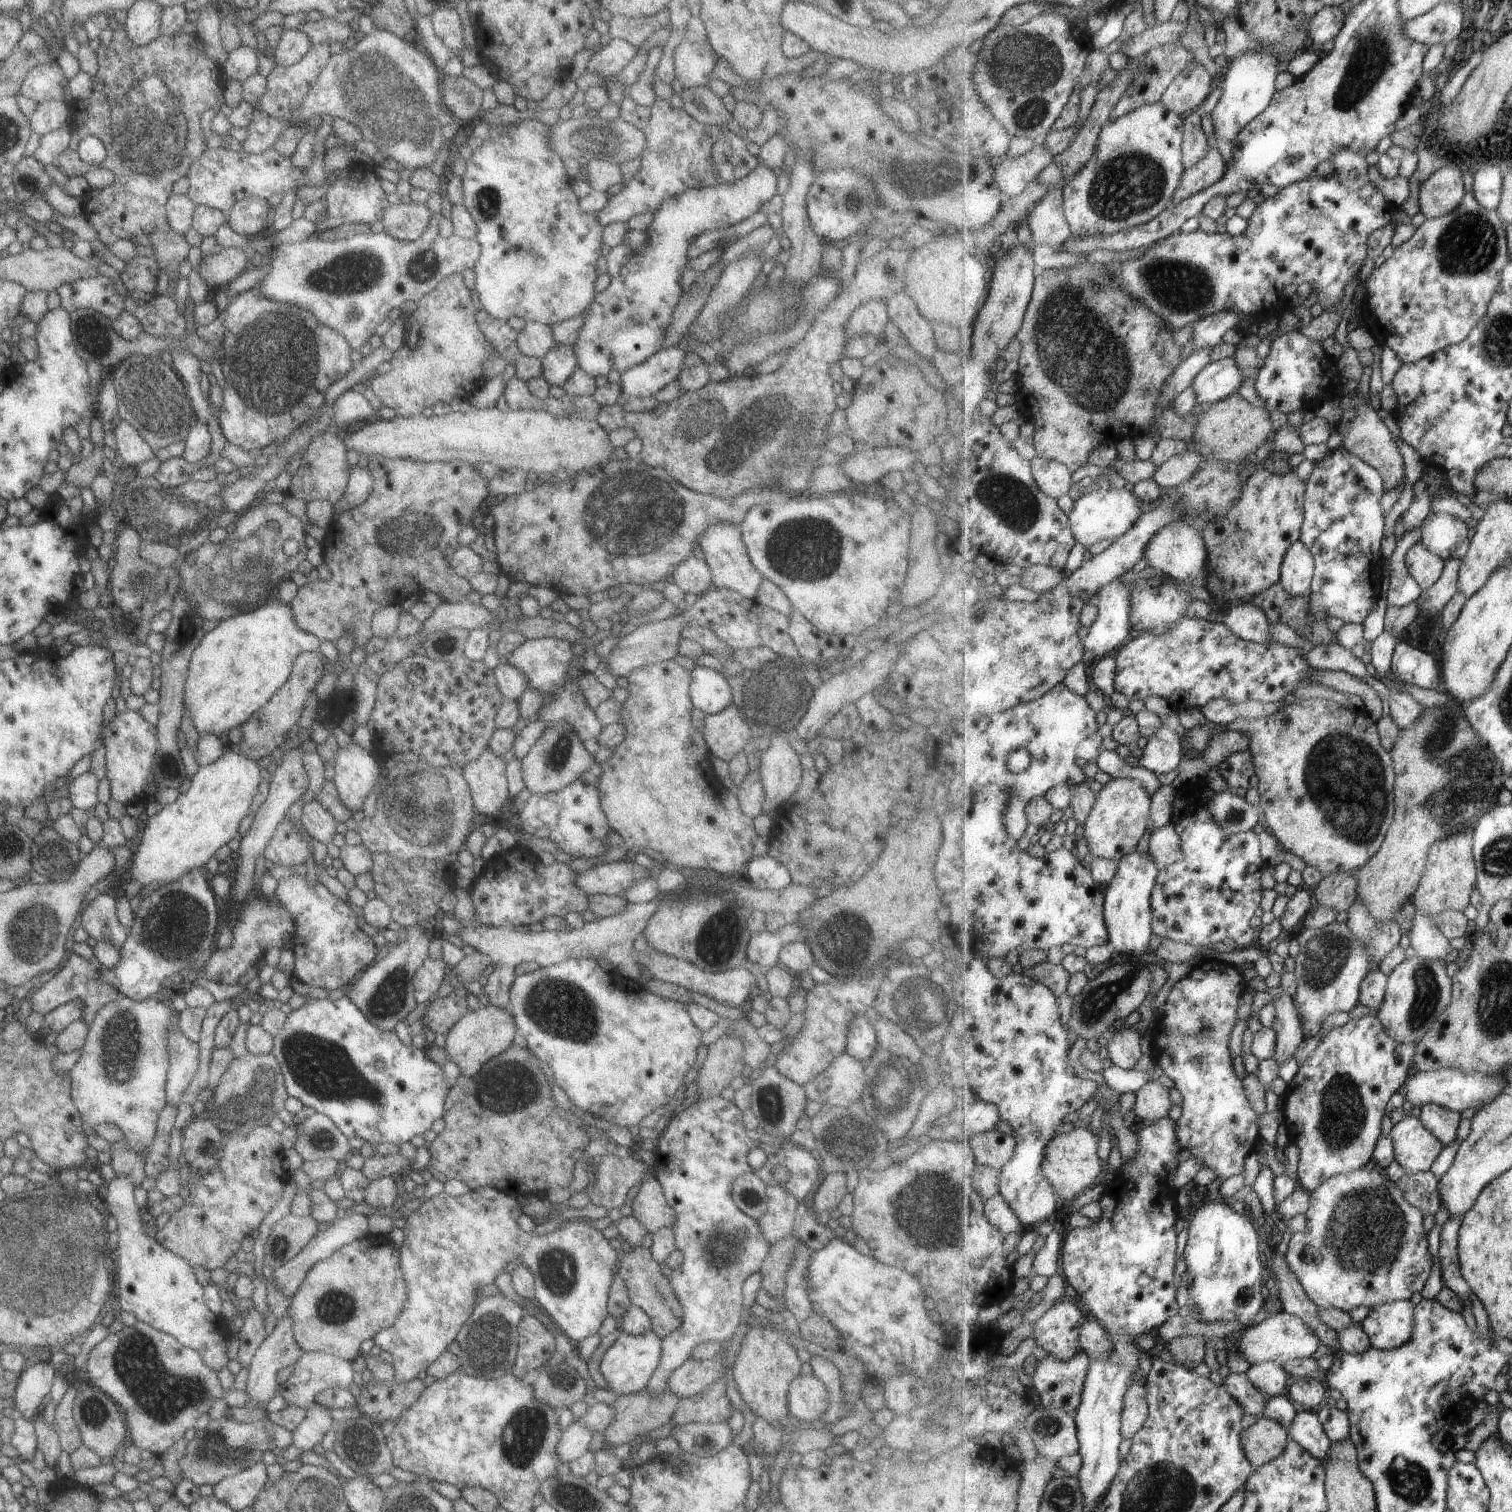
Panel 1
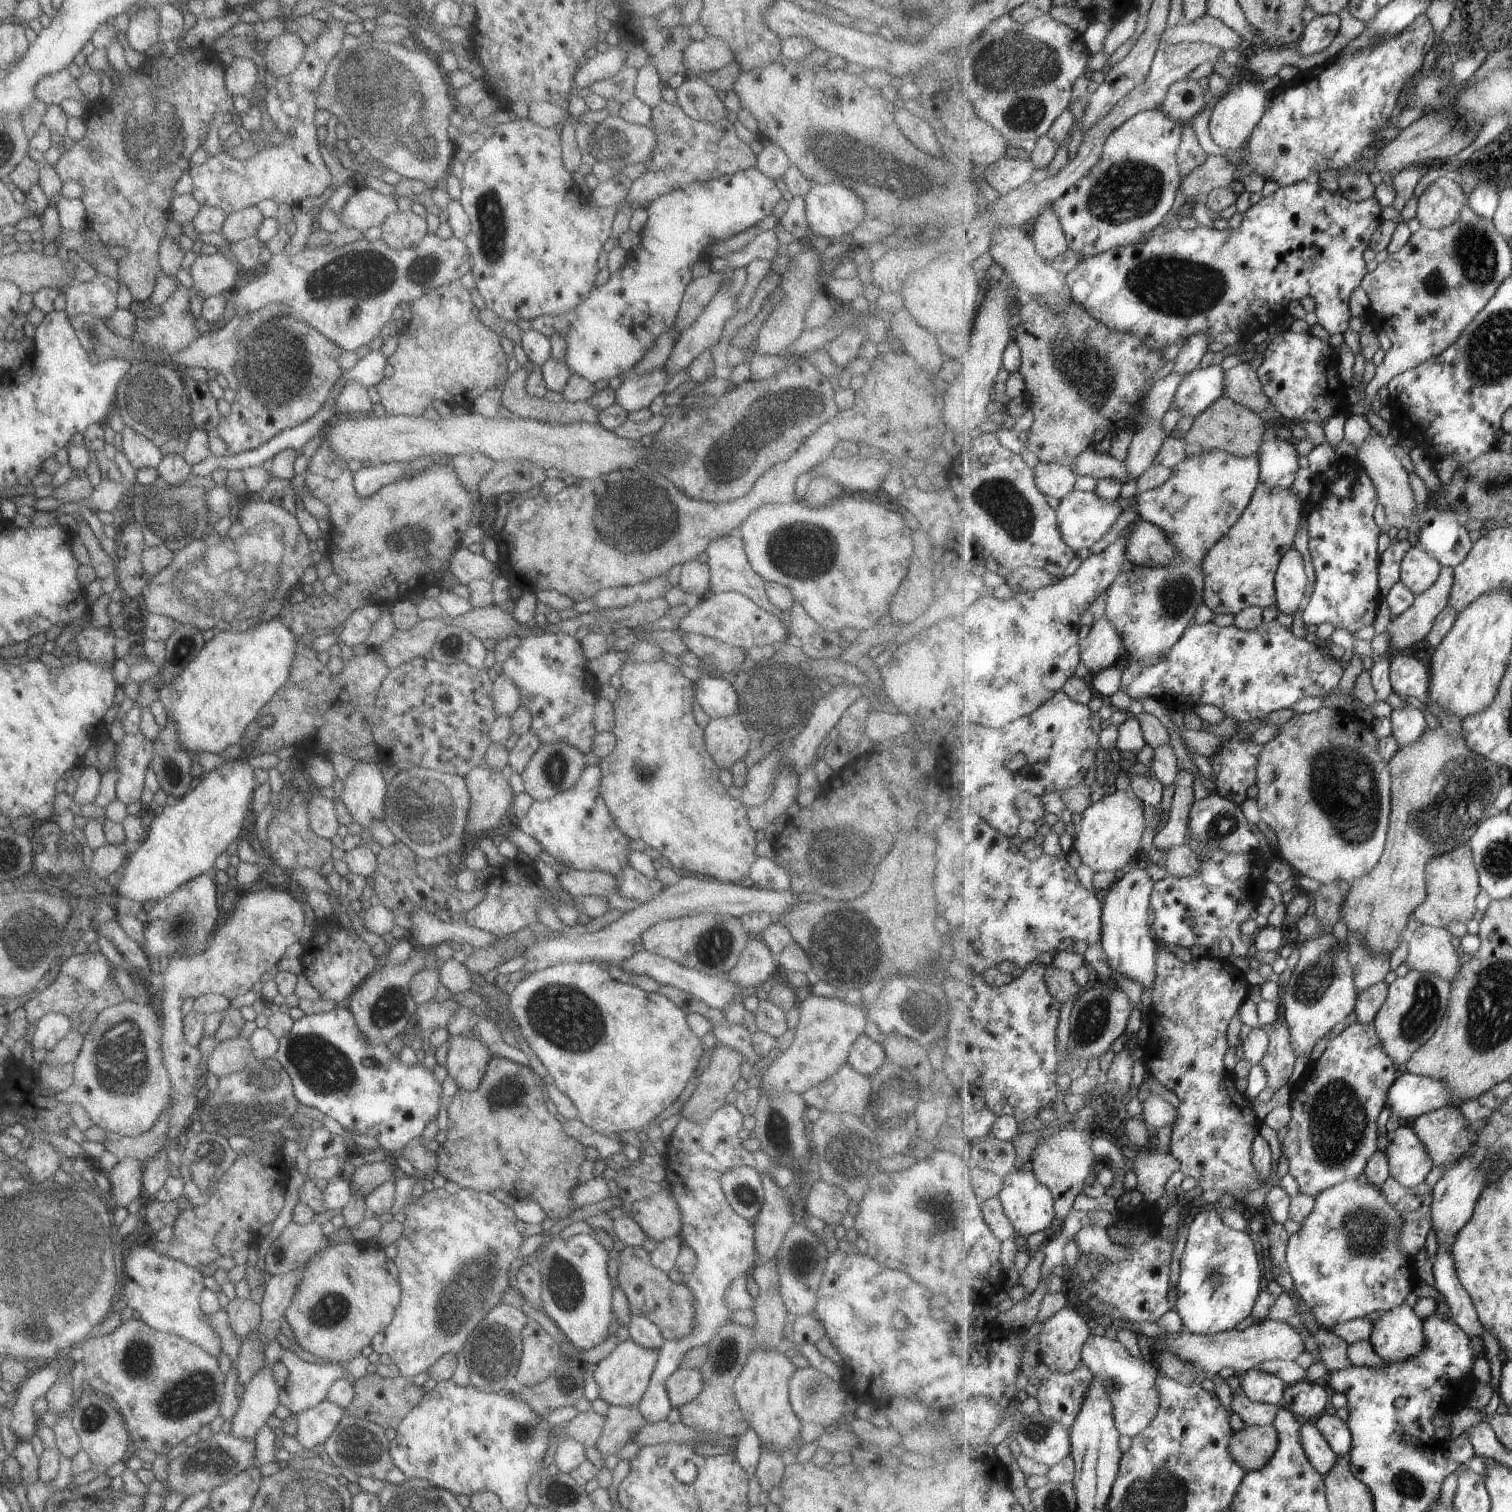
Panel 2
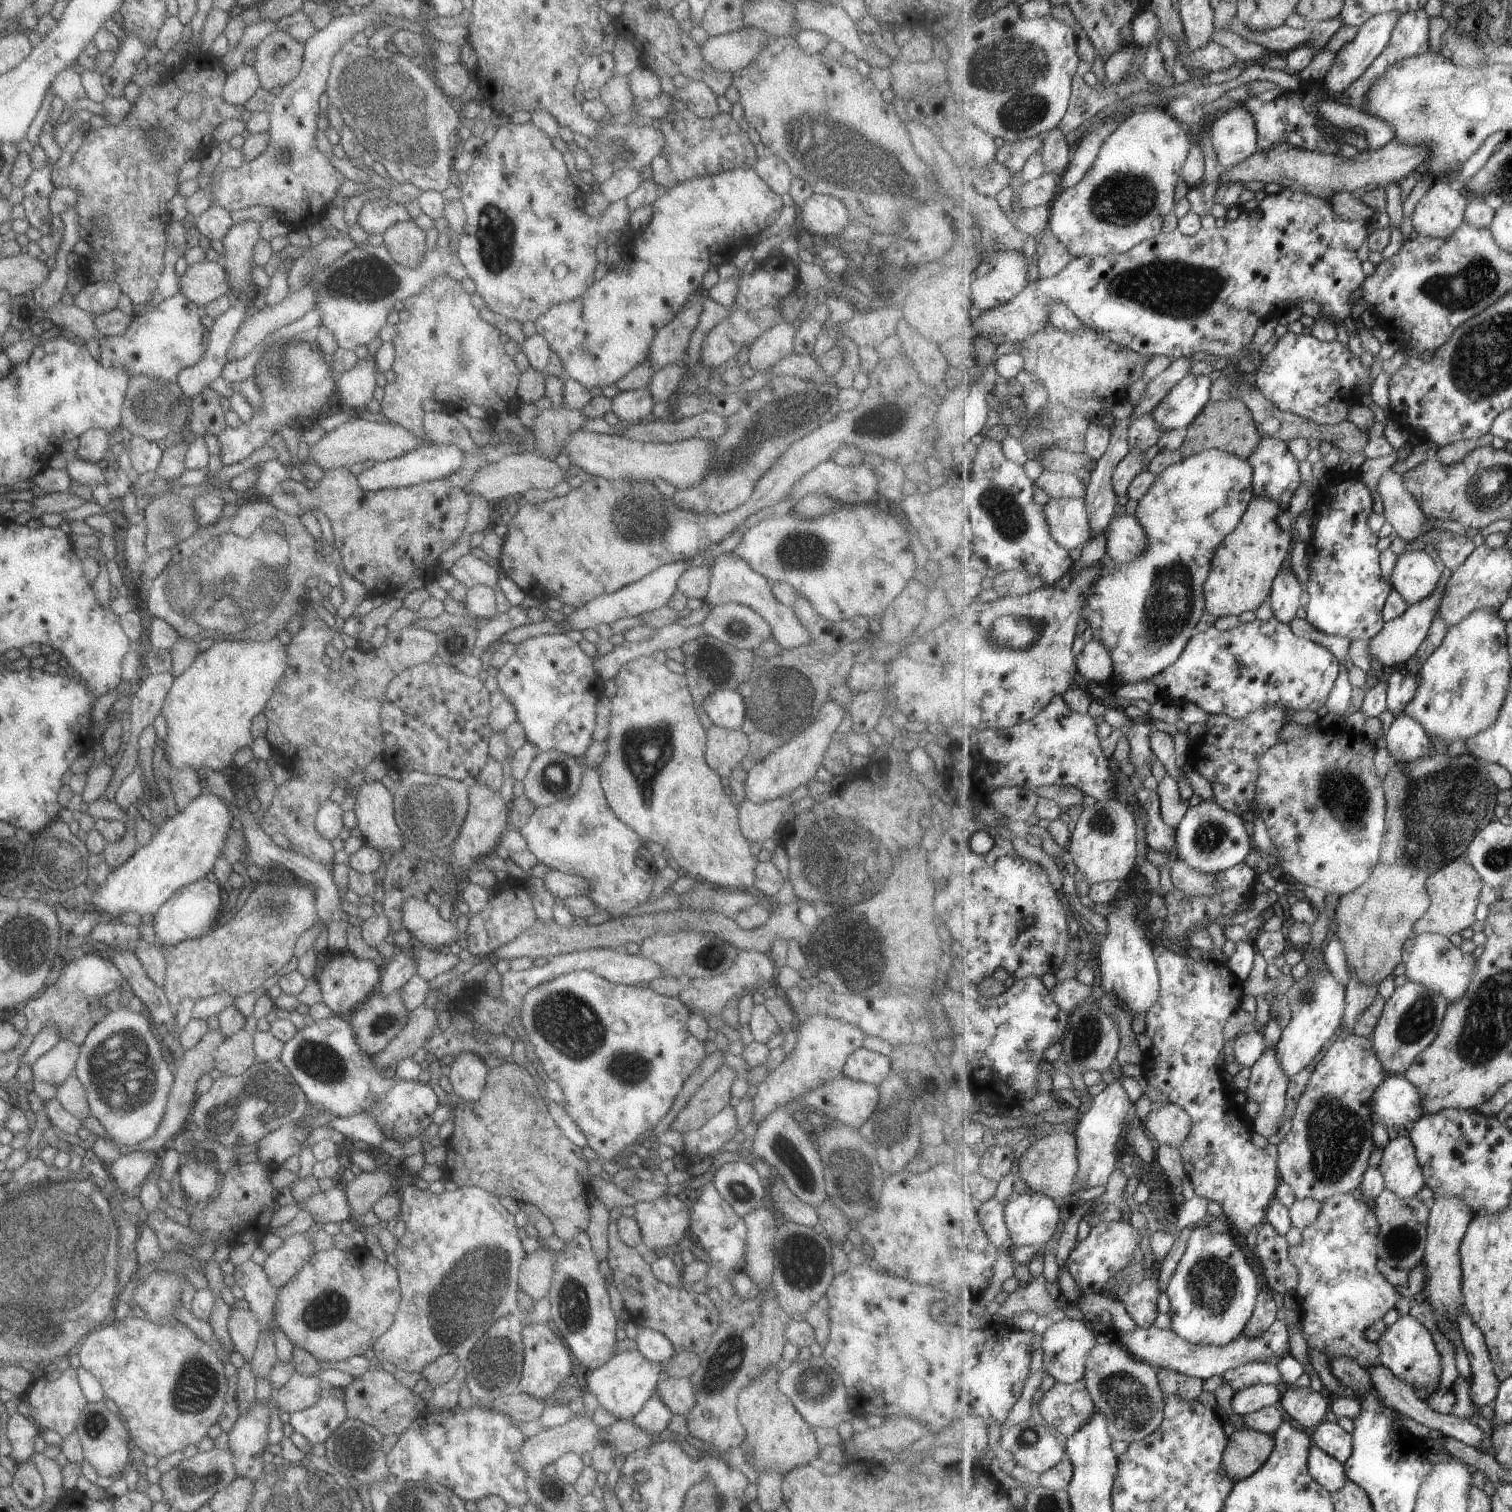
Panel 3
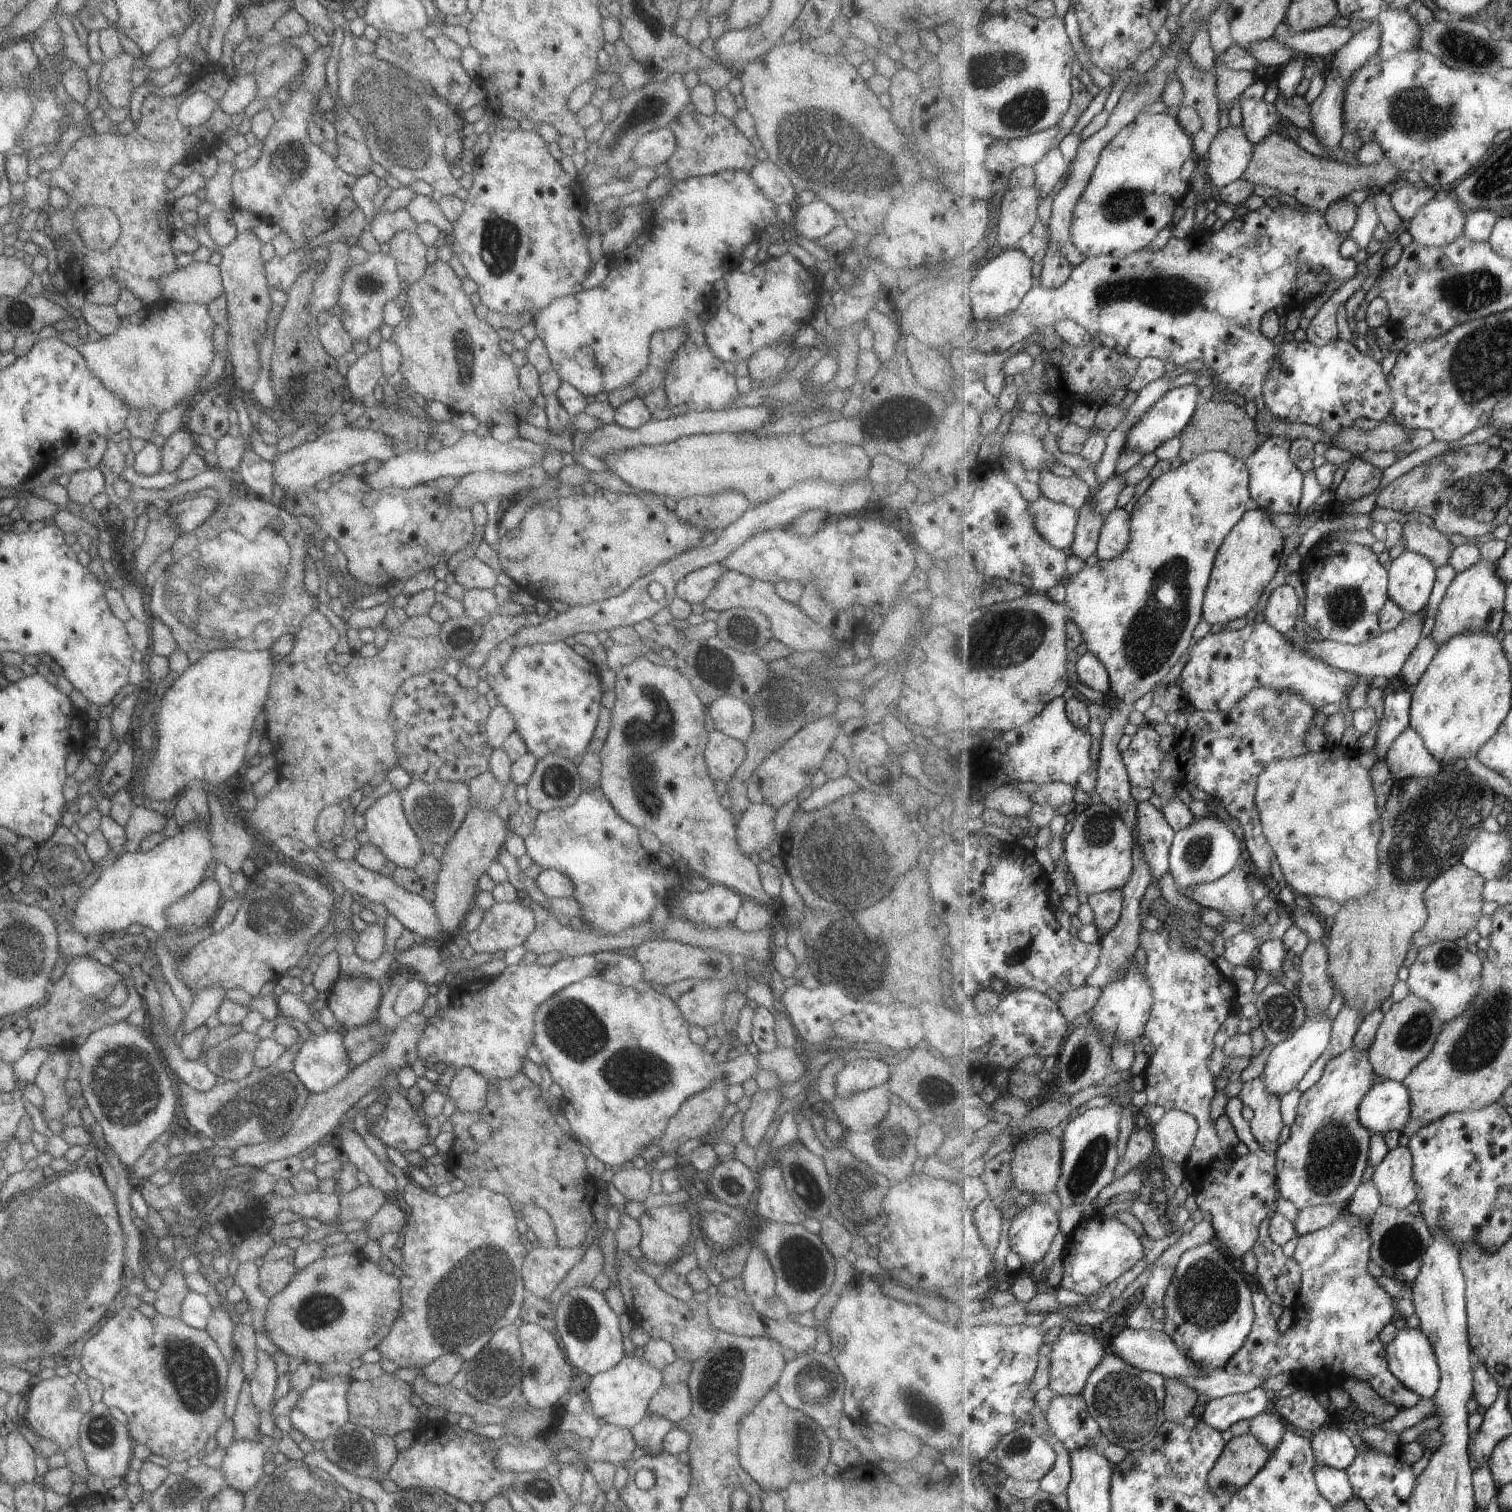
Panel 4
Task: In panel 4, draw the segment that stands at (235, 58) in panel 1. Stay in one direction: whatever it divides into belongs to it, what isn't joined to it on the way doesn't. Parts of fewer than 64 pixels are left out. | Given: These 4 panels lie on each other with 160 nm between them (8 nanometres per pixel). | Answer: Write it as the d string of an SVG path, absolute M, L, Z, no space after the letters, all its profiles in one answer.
M236 73L228 79L223 96L216 102L216 108L225 114L241 113L243 108L255 97L255 81L252 75L240 76Z

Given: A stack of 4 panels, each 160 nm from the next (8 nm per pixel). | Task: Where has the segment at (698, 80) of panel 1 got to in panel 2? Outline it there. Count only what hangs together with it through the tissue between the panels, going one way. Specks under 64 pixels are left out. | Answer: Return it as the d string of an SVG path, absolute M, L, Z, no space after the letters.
M706 35L701 40L691 41L682 52L683 64L689 74L699 76L734 62L733 51L721 39Z

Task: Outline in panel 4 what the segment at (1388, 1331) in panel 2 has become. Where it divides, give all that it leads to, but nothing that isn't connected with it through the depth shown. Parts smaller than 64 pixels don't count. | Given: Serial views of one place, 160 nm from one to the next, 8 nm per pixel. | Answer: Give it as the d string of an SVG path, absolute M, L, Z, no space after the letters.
M1420 1329L1401 1330L1397 1338L1386 1345L1388 1365L1393 1374L1423 1399L1433 1399L1440 1387L1442 1377L1432 1340Z

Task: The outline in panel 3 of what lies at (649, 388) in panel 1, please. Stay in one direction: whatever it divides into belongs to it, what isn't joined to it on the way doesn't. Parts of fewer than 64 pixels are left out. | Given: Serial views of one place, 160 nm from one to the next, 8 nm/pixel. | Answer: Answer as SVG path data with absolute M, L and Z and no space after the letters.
M647 387L642 389L619 391L611 399L611 411L619 421L637 423L651 413L652 398Z

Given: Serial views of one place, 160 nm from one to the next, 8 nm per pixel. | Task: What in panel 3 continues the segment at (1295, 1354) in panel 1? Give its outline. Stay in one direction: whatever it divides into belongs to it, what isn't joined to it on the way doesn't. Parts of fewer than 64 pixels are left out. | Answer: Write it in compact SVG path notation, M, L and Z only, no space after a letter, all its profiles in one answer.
M1275 1320L1270 1329L1256 1339L1246 1336L1238 1336L1229 1344L1218 1347L1215 1345L1193 1344L1181 1338L1173 1329L1161 1329L1152 1326L1151 1328L1139 1328L1133 1332L1117 1334L1114 1337L1125 1344L1126 1349L1139 1360L1145 1361L1159 1370L1167 1369L1190 1377L1200 1378L1201 1381L1213 1376L1222 1376L1231 1369L1246 1365L1251 1361L1265 1361L1268 1358L1285 1358L1289 1355L1291 1336L1286 1320Z

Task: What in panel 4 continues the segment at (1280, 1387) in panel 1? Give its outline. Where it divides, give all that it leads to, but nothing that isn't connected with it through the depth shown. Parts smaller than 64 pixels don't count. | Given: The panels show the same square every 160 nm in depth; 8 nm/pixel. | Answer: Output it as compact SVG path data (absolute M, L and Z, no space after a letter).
M1257 1387L1246 1393L1209 1400L1201 1418L1211 1428L1225 1432L1241 1420L1250 1421L1261 1413L1269 1412L1272 1409L1273 1400L1273 1394L1268 1393L1264 1388Z

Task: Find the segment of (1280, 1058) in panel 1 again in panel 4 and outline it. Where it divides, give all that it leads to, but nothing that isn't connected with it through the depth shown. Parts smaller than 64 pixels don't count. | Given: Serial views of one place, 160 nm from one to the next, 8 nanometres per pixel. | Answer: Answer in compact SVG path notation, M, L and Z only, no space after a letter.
M1262 1074L1255 1080L1244 1083L1237 1096L1255 1112L1250 1123L1262 1149L1276 1154L1282 1143L1280 1141L1283 1130L1281 1099L1268 1091Z

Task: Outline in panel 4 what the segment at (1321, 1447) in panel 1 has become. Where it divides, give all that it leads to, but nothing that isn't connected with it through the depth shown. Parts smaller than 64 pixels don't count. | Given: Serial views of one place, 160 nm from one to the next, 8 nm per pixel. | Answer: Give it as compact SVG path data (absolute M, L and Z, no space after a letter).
M1316 1465L1316 1481L1321 1494L1335 1507L1343 1507L1353 1496L1355 1490L1348 1472Z

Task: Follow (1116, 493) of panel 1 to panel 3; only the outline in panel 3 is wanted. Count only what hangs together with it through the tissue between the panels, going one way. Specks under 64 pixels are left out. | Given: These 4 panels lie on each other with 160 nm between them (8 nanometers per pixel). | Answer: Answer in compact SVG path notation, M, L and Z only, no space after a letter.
M1085 498L1050 499L1044 513L1052 537L1066 549L1081 548L1093 537Z

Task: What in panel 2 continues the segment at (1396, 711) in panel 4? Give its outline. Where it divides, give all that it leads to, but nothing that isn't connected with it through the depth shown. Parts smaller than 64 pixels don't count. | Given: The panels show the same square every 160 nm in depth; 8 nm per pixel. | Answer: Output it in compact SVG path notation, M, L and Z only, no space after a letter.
M1397 653L1391 657L1390 679L1393 690L1399 697L1421 698L1428 694L1430 668L1417 658Z

